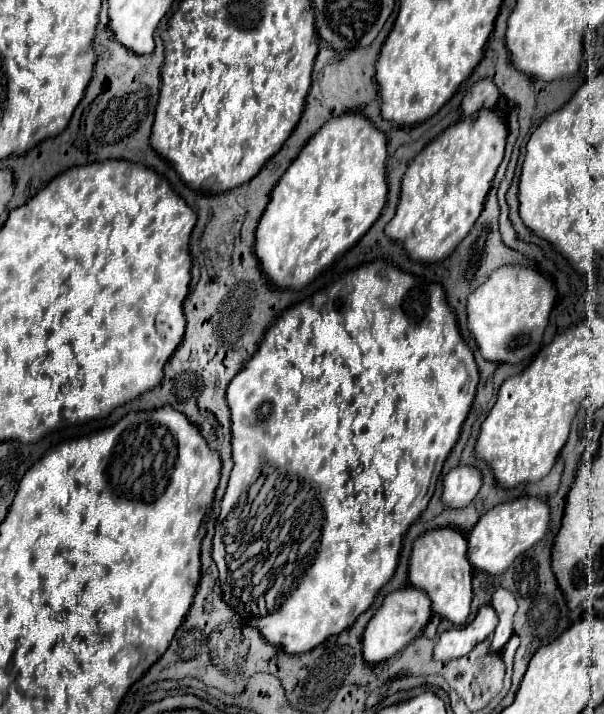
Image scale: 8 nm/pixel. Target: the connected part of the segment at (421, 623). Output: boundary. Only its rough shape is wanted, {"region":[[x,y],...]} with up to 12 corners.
{"region":[[424,590],[390,592],[370,618],[368,664],[398,654],[428,624]]}

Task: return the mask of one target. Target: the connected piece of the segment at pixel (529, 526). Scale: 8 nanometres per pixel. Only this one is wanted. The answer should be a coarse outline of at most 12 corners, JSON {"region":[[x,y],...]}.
{"region":[[544,498],[488,510],[468,536],[468,560],[502,574],[550,524]]}

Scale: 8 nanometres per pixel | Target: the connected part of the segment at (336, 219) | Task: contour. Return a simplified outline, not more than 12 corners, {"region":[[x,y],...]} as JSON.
{"region":[[330,118],[272,190],[256,256],[300,290],[378,220],[386,134]]}

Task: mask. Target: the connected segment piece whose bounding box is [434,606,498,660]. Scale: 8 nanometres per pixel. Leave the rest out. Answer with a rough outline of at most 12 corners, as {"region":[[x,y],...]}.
{"region":[[494,608],[440,634],[434,660],[454,660],[486,640],[498,624]]}

